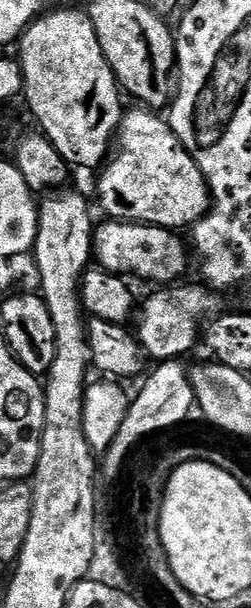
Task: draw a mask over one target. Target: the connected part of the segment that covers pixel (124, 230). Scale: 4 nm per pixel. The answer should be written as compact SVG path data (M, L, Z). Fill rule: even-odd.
M111 219L105 220L105 225L97 224L94 229L94 257L98 262L99 268L102 268L107 271L107 273L115 273L117 275L129 275L128 273L133 273L136 277L145 277L148 281L160 281L156 283L176 283L181 280L180 277L184 272L188 269L188 249L189 246L186 244L184 246L183 236L174 235L173 230L171 229L163 229L162 227L158 227L157 225L136 225L132 221L113 221Z

